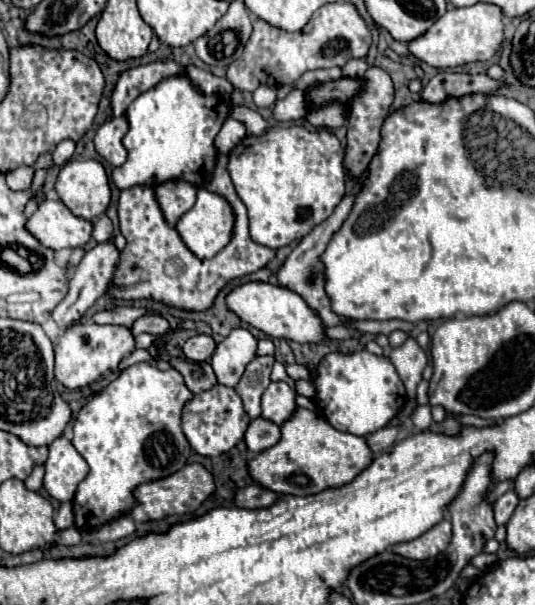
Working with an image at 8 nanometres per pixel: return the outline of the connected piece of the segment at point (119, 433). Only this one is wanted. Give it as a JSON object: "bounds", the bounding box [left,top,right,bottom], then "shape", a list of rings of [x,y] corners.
{"bounds":[72,362,192,532],"shape":[[[148,362],[134,364],[120,372],[116,380],[112,380],[98,396],[94,396],[84,408],[80,410],[76,422],[74,422],[74,438],[72,444],[80,452],[80,456],[90,466],[88,476],[80,482],[76,498],[74,498],[74,522],[76,528],[82,532],[94,530],[108,520],[124,514],[134,506],[132,490],[134,486],[164,478],[174,472],[178,472],[182,466],[186,466],[186,460],[190,456],[190,444],[180,428],[180,414],[184,404],[192,398],[192,392],[184,384],[184,378],[176,370],[160,370]]]}

